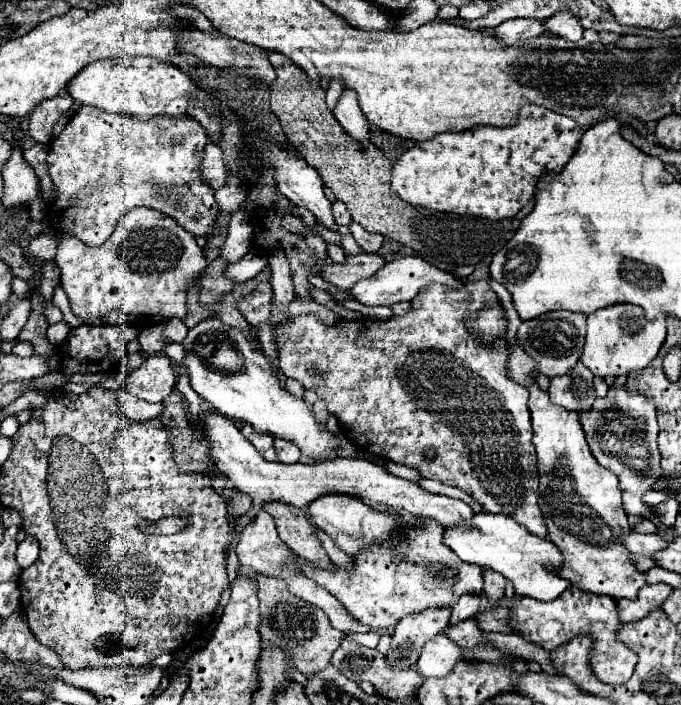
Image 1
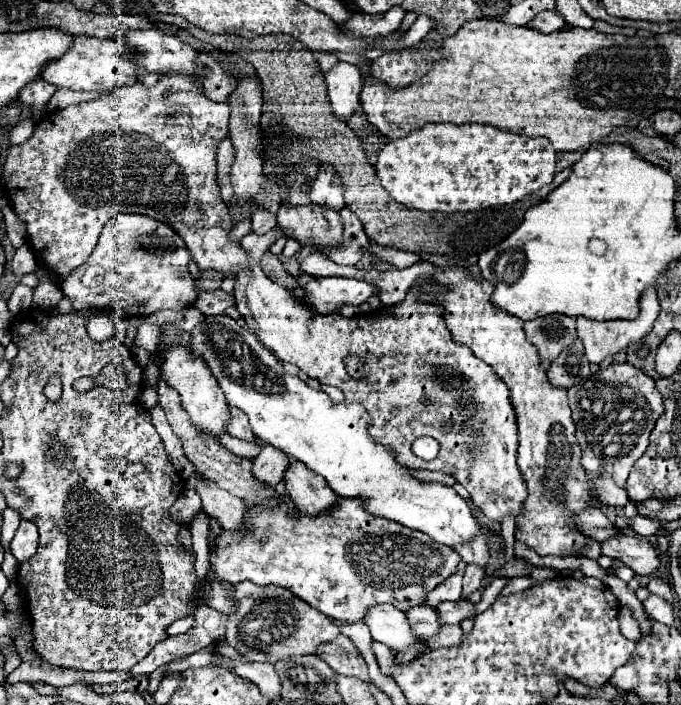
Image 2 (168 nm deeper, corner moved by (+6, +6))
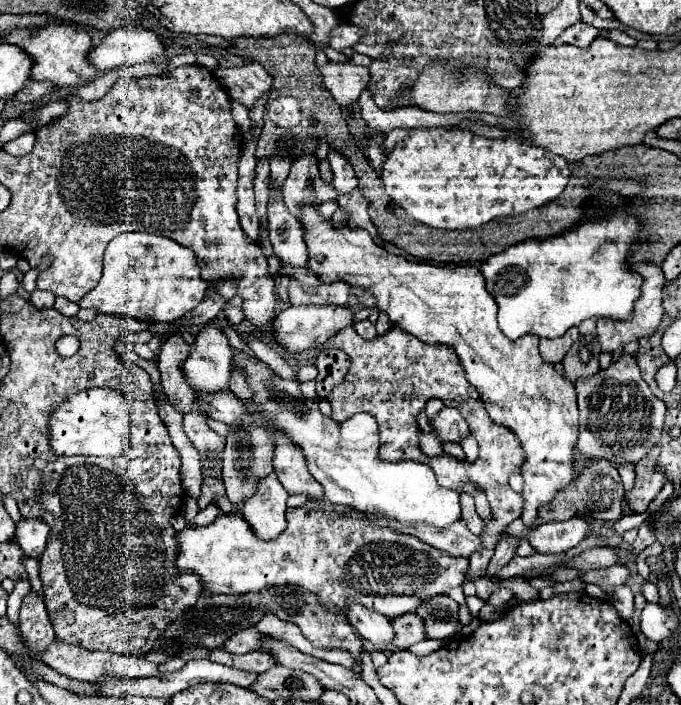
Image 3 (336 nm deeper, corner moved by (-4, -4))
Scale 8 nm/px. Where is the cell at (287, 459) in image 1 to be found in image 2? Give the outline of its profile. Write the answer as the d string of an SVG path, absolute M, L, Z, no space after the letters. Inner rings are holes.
M268 444L262 446L260 454L252 460L252 476L274 488L280 480L282 480L282 472L288 464L288 458L284 456L284 452L278 452L278 448L270 448Z

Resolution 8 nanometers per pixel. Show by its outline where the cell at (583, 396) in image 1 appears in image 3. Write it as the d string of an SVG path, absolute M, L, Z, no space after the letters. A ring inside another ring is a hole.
M584 320L580 326L580 338L574 342L574 346L568 350L564 364L564 378L570 384L576 384L582 378L590 378L596 374L598 368L598 356L600 356L600 344L596 338L596 320Z

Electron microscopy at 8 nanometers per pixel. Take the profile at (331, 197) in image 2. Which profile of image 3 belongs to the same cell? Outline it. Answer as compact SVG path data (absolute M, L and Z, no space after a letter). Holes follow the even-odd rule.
M330 152L328 154L328 160L330 160L330 168L332 168L332 186L338 194L350 194L354 188L356 188L356 174L350 166L350 162L338 154L338 152Z

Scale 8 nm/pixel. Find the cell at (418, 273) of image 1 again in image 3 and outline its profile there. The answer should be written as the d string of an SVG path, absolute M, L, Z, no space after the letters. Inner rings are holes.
M308 304L308 306L290 306L288 310L282 310L276 316L276 322L272 324L276 340L286 346L290 352L302 352L302 350L312 350L324 344L328 338L332 338L338 330L352 326L354 312L352 308L344 306L332 306L332 304Z

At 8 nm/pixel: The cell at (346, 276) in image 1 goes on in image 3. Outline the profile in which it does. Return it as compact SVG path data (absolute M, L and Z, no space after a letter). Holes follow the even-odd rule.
M302 156L292 164L282 194L286 208L294 218L300 218L300 206L320 206L338 198L332 184L320 180L316 156Z

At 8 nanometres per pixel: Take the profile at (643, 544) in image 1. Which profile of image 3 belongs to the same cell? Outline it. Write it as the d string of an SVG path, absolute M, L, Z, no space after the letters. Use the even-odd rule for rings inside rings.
M574 516L564 522L546 522L532 530L526 530L524 522L518 518L508 528L508 534L528 538L532 548L542 554L556 554L574 548L592 532L592 522L584 516Z

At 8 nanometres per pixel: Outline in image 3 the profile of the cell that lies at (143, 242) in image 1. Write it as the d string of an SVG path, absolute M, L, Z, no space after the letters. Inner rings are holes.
M124 232L108 244L102 278L98 286L78 302L78 306L94 308L102 314L144 320L148 324L172 322L202 302L206 286L208 282L202 280L194 254L186 246L156 234Z

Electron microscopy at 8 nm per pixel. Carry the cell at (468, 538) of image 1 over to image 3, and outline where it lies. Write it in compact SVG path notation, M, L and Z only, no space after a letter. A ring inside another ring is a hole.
M232 348L232 354L234 366L244 372L252 390L252 402L248 406L254 410L256 422L266 424L266 430L272 434L292 438L300 446L312 476L324 486L324 500L346 504L362 514L380 514L406 526L428 524L444 530L462 518L458 492L438 486L428 464L384 462L380 458L380 432L372 414L360 412L346 422L336 422L320 412L316 400L304 398L298 380L282 378L266 362L244 350Z

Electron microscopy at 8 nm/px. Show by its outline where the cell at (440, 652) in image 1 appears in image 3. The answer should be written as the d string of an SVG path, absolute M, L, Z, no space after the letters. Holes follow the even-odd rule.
M348 602L348 622L356 628L356 634L374 648L390 648L394 642L392 620L384 614L376 614L374 610Z

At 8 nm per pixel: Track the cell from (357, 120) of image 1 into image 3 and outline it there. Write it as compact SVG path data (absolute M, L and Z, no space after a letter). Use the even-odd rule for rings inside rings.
M328 62L326 66L320 68L320 72L324 78L324 86L340 106L356 104L370 80L370 72L366 66L354 66L350 62L348 64Z

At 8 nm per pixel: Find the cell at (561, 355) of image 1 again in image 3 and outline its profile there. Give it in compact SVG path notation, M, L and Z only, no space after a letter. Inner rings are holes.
M570 328L566 330L560 338L540 338L540 356L550 362L550 364L556 364L556 362L562 362L564 354L568 352L568 348L574 344L574 338L578 338L578 328Z

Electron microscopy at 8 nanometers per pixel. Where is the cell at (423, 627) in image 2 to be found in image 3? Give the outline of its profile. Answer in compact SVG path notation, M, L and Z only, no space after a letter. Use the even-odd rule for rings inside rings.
M402 614L398 618L392 618L392 624L396 630L396 650L408 650L412 644L426 640L424 620L416 614Z

